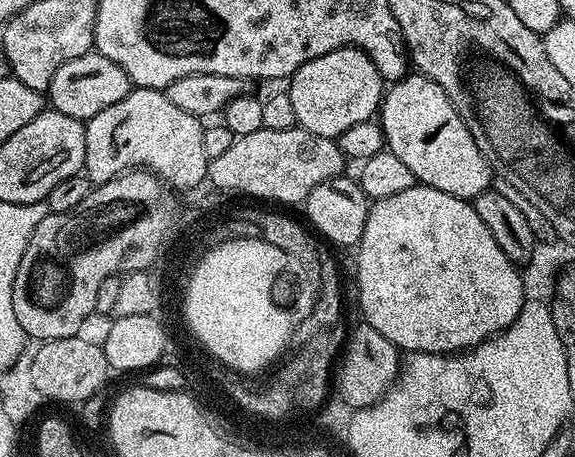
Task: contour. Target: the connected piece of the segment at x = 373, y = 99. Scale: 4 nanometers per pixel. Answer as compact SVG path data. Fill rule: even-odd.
M345 46L308 60L288 79L288 93L298 126L316 136L338 139L352 124L371 121L379 113L384 97L384 80L363 50Z

